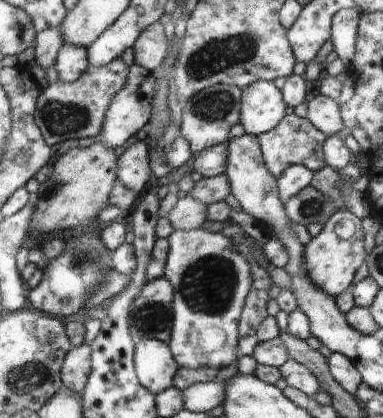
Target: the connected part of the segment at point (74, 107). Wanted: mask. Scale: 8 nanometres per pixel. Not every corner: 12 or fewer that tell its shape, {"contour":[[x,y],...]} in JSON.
{"contour":[[89,65],[59,79],[39,99],[49,145],[99,138],[129,66]]}

